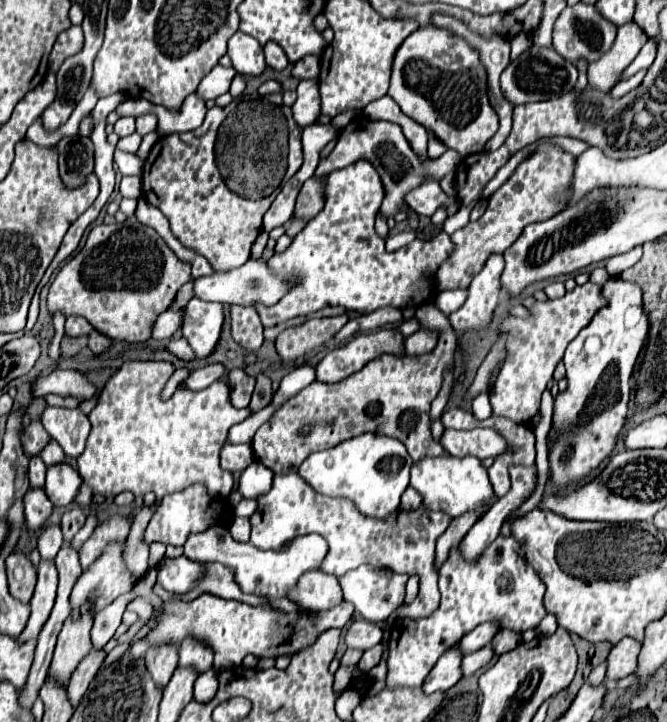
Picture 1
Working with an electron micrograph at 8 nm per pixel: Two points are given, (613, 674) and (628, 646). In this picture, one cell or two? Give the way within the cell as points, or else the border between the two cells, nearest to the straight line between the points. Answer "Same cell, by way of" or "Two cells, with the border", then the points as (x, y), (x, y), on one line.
Same cell, by way of (617, 660)

